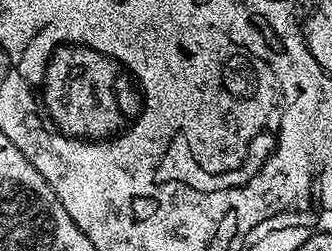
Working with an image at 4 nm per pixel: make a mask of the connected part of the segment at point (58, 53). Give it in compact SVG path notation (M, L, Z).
M53 40L53 48L45 52L45 64L41 64L41 80L33 84L33 104L37 104L37 120L45 128L53 128L53 136L89 148L89 144L117 144L117 140L125 140L141 124L141 116L149 112L149 92L145 92L145 80L117 52L101 52L101 48L85 44L85 40Z

